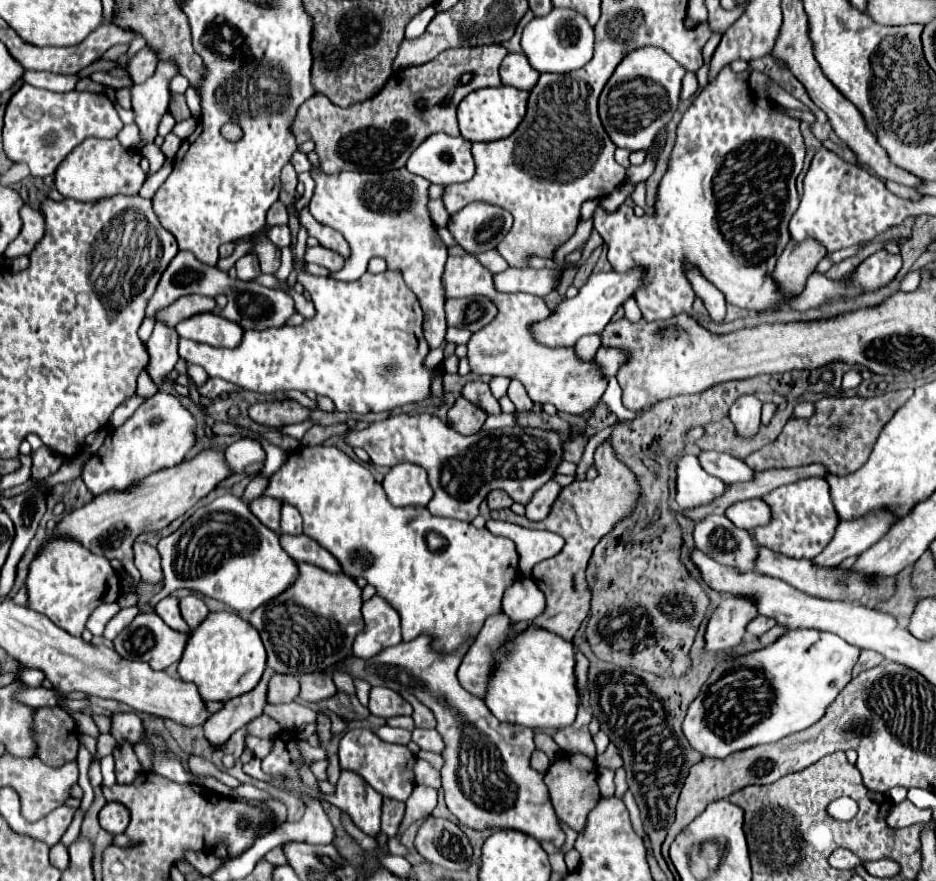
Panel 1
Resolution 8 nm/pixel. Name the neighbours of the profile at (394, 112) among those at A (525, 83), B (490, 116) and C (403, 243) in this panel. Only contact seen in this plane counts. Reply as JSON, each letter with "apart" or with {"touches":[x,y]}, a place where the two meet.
{"A":{"touches":[499,68]},"B":{"touches":[466,96]},"C":{"touches":[352,171]}}

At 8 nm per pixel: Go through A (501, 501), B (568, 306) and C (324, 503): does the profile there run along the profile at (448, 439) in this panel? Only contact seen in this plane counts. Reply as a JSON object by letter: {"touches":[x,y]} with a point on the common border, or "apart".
{"A":{"touches":[501,490]},"B":"apart","C":{"touches":[447,516]}}

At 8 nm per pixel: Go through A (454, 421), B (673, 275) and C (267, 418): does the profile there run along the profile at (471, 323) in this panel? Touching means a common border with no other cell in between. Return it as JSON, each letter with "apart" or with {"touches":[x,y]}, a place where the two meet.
{"A":"apart","B":"apart","C":"apart"}

